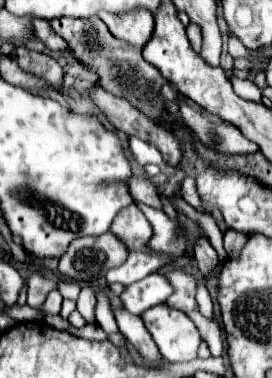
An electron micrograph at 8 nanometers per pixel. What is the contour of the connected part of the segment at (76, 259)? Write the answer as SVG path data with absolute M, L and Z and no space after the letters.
M102 233L98 237L80 237L72 241L68 251L60 257L60 271L80 283L106 287L104 275L114 265L122 265L126 257L126 245L112 233Z

